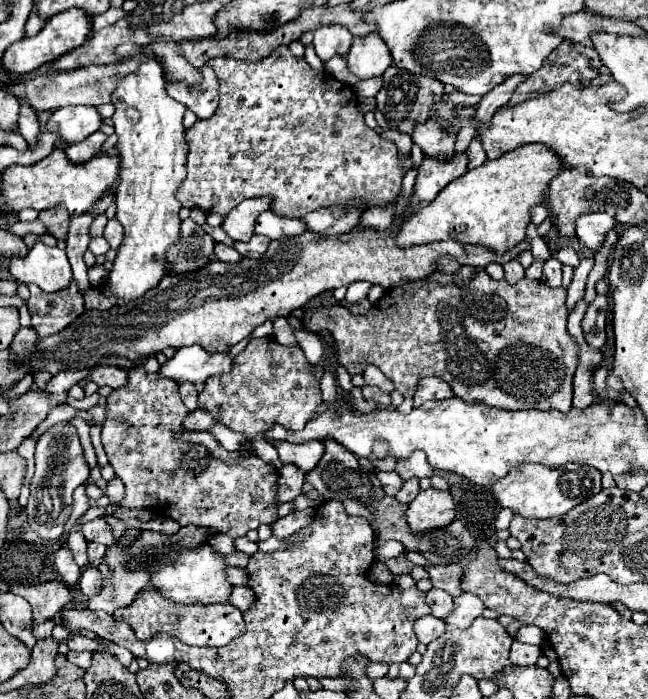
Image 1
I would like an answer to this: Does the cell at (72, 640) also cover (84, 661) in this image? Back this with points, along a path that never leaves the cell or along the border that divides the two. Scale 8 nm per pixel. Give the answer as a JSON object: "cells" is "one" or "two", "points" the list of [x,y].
{"cells":"two","points":[[70,650],[78,652],[91,652]]}

